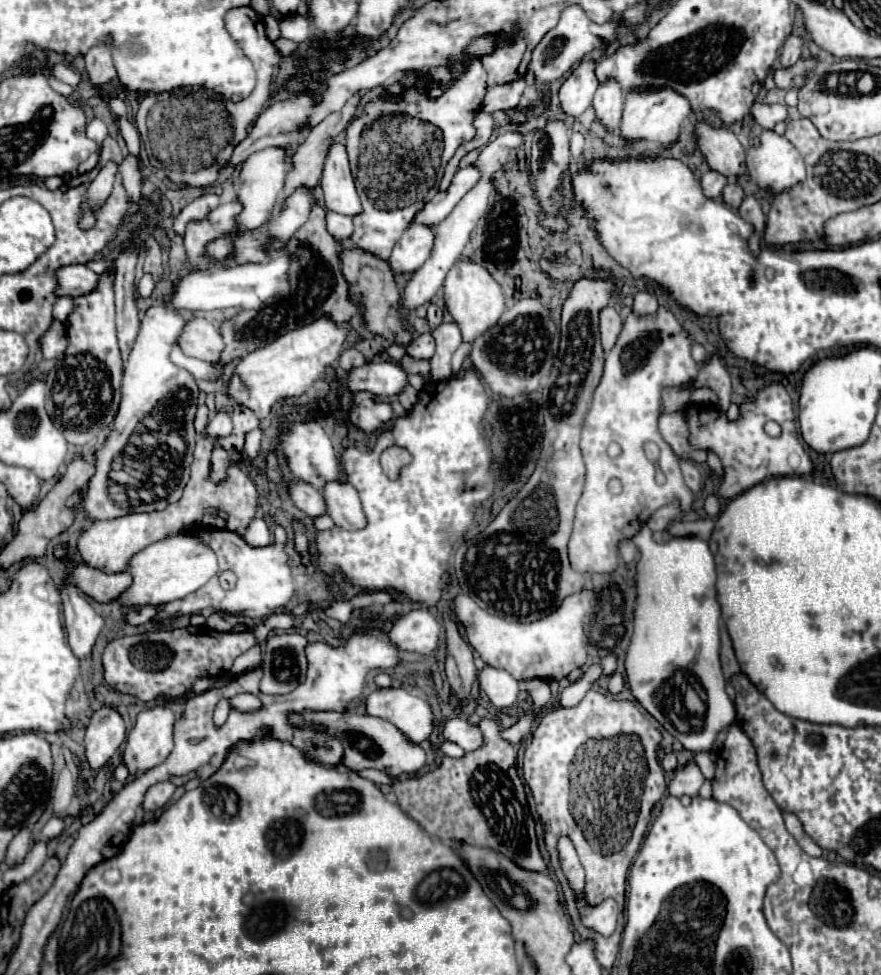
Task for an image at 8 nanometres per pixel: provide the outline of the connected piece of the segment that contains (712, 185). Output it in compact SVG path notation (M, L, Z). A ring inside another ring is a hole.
M708 171L700 179L700 187L704 191L704 197L708 197L708 199L718 199L726 183L728 183L728 179L716 171Z

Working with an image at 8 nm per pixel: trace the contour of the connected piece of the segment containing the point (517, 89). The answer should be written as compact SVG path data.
M516 79L516 81L506 83L506 85L488 87L482 109L488 111L488 113L494 113L494 111L512 111L512 109L518 107L524 89L526 89L526 81L524 79Z

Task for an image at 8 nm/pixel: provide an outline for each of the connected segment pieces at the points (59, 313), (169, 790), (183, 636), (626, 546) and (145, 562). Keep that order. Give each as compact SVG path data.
M60 297L54 305L54 319L68 323L68 315L74 311L74 297Z
M164 781L164 783L156 783L156 785L152 785L152 787L148 789L146 797L144 797L142 807L144 807L146 811L156 811L156 809L164 807L164 805L170 801L174 789L176 789L176 787L174 787L170 781Z
M208 625L184 629L152 629L132 637L120 637L104 649L104 677L110 687L120 693L152 701L160 695L168 699L184 697L192 683L200 677L218 677L230 671L234 659L256 645L252 631L244 633L218 633Z
M630 539L620 543L620 557L622 557L626 563L632 563L632 561L636 559L636 555L638 555L638 549L636 549L636 545L634 545Z
M178 533L156 541L136 553L128 569L134 577L132 587L120 597L124 605L164 605L176 599L182 599L196 589L200 589L210 577L218 575L218 561L214 551L196 539L192 533Z

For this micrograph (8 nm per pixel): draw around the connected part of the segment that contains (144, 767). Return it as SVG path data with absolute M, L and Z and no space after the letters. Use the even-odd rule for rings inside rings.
M152 707L138 715L136 725L128 733L122 753L124 765L130 775L140 775L160 765L172 751L172 725L174 715L168 707Z

